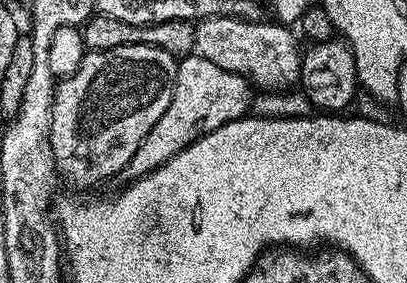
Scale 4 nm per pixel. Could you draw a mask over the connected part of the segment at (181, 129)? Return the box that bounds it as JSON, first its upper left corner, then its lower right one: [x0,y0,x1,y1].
[126,52,254,180]

